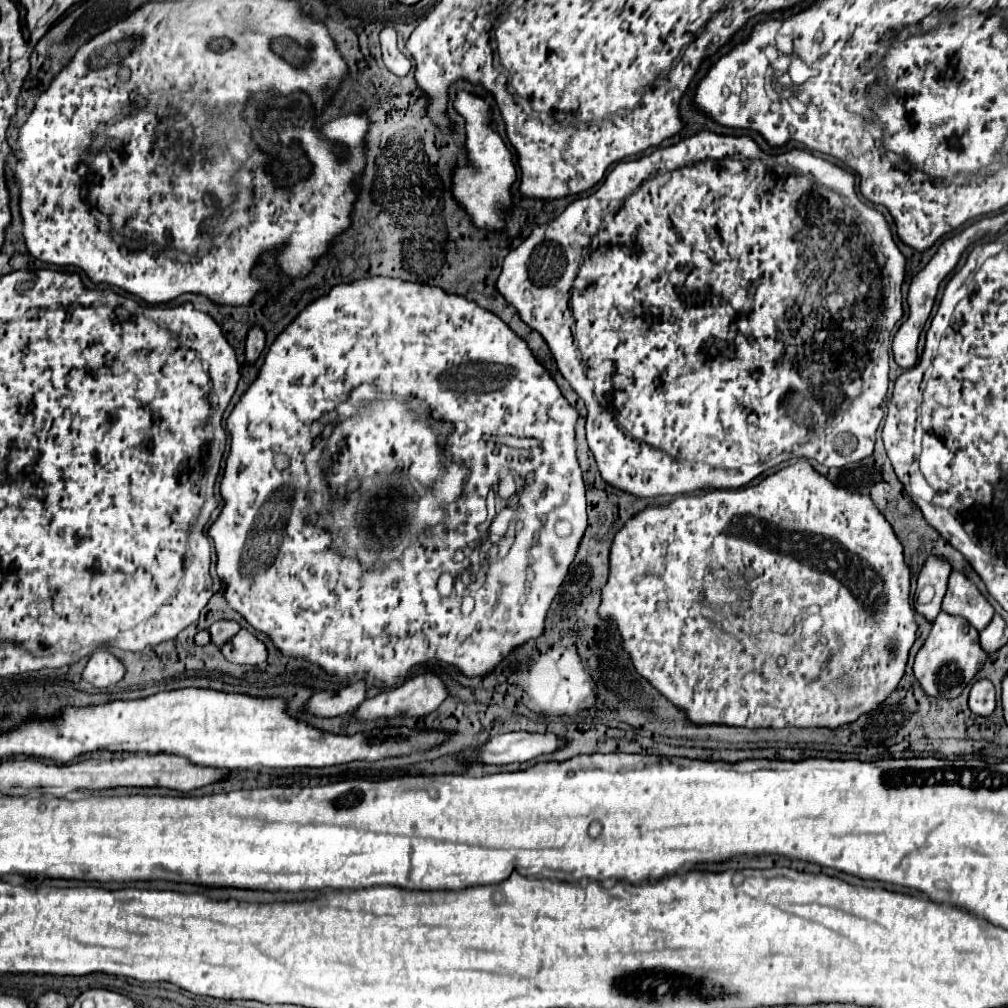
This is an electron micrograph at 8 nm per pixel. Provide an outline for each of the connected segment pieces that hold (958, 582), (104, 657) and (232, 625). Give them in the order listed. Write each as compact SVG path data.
M951 570L949 574L949 588L943 598L943 610L949 614L963 616L977 630L983 630L995 614L993 606L977 590L977 586L965 574L957 570Z
M107 648L97 650L85 670L83 670L83 680L91 682L95 688L105 688L105 686L113 686L117 684L121 678L125 676L125 666L123 662L111 654Z
M217 620L209 626L209 632L211 632L211 642L215 646L223 646L233 634L239 632L239 622L235 620Z

